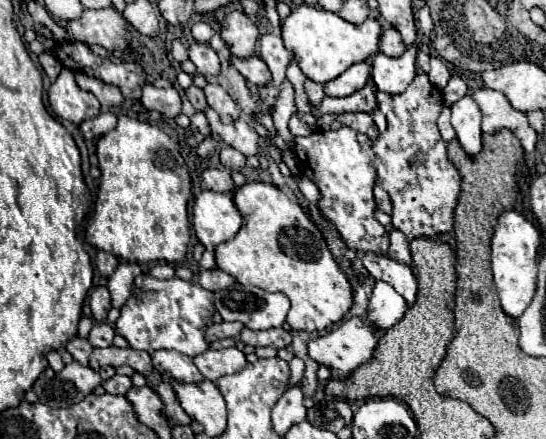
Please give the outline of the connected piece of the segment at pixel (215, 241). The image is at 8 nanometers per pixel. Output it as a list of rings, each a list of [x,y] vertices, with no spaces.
[[[202,191],[196,197],[192,209],[192,227],[202,245],[216,247],[220,243],[230,241],[238,233],[242,225],[242,217],[232,197],[234,191],[230,193]]]

